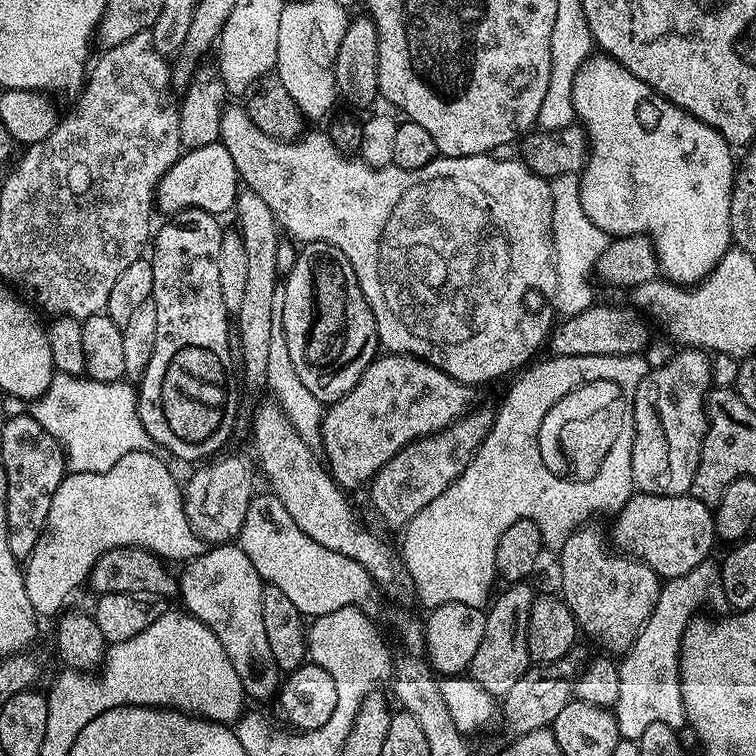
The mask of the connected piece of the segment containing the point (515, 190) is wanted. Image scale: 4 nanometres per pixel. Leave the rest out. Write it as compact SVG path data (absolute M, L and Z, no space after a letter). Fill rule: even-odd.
M230 106L225 109L223 114L219 143L224 144L226 150L230 150L230 156L234 158L236 169L240 171L241 181L251 191L257 192L272 208L279 227L283 231L285 228L293 236L289 236L293 241L320 240L316 242L342 250L342 254L351 262L357 276L360 277L364 297L376 315L376 335L380 337L381 345L389 353L419 356L422 360L430 361L438 370L450 374L455 380L469 386L488 384L491 380L496 380L499 376L514 371L515 368L523 369L529 363L527 360L540 347L545 347L554 328L552 319L558 316L554 303L557 271L553 253L552 215L555 213L553 185L545 177L539 176L523 159L499 160L499 155L496 154L463 156L462 158L440 156L426 166L414 170L395 166L374 168L363 158L355 160L354 157L347 156L347 154L352 154L345 151L327 131L324 131L325 133L310 132L291 142L275 140L273 136L266 134L256 125L247 107L232 108Z

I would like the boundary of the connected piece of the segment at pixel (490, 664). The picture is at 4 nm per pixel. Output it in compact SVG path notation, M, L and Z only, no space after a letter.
M528 582L513 583L500 597L497 595L491 601L486 612L488 617L486 634L482 640L482 646L478 648L478 654L474 654L470 676L478 682L478 685L484 686L497 698L506 697L510 686L514 686L514 682L518 682L525 676L533 663L528 649L528 627L532 621L534 603L532 586Z

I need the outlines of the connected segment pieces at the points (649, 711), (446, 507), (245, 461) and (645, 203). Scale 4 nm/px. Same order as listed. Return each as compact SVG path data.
M712 558L703 560L694 570L690 570L690 574L682 574L661 583L654 614L648 619L630 651L619 661L622 694L614 715L620 724L623 739L640 741L642 734L646 734L646 730L654 726L654 722L666 722L677 730L685 727L681 651L688 627L697 619L699 612L696 611L704 596L720 588L720 564L714 561Z
M643 355L557 356L549 359L545 364L540 364L537 368L529 367L523 373L525 376L509 390L508 397L500 408L500 414L498 412L495 415L488 437L484 439L467 470L445 492L438 494L438 498L434 498L430 506L423 508L406 525L406 531L403 533L405 534L404 548L402 546L403 560L412 572L415 591L428 603L428 606L462 602L475 608L484 608L493 595L492 583L498 580L496 571L498 542L502 534L506 534L506 530L514 526L514 522L535 520L546 530L547 547L559 550L577 528L584 527L593 519L592 515L595 512L608 512L611 508L619 509L620 496L624 496L624 488L634 488L632 480L582 482L567 480L552 472L542 458L540 431L546 414L550 414L550 410L556 403L583 384L605 380L621 384L626 390L639 389L648 379L650 367L647 360Z
M244 454L222 456L196 471L188 484L186 482L186 512L193 527L208 544L229 543L239 536L245 520L249 516L249 504L253 500L254 472L253 457Z
M592 54L588 57L588 63L580 69L579 76L574 81L572 89L572 102L575 115L590 139L591 150L588 164L584 167L581 181L581 202L586 214L596 223L609 237L618 236L650 236L656 246L656 255L660 259L660 269L667 279L673 284L691 286L705 280L708 275L718 266L720 259L733 247L732 239L732 187L736 184L738 160L732 157L733 145L718 132L698 118L694 118L686 110L679 108L674 102L667 100L661 92L656 92L651 85L647 84L630 72L626 66L619 64L613 56L607 54Z

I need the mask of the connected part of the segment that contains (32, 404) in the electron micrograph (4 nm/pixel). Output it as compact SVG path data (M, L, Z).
M65 373L53 375L51 386L33 401L5 397L4 416L32 416L64 446L69 467L75 472L102 473L116 465L120 458L138 450L149 449L152 441L142 424L139 391L126 380L104 382L88 376Z

